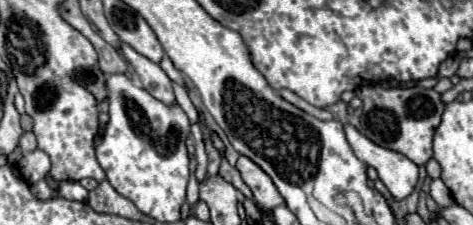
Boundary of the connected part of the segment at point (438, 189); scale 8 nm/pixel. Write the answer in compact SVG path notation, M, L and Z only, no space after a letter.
M437 178L431 182L431 198L437 202L439 208L447 208L453 204L453 198L451 198L451 192L447 190L447 186Z

